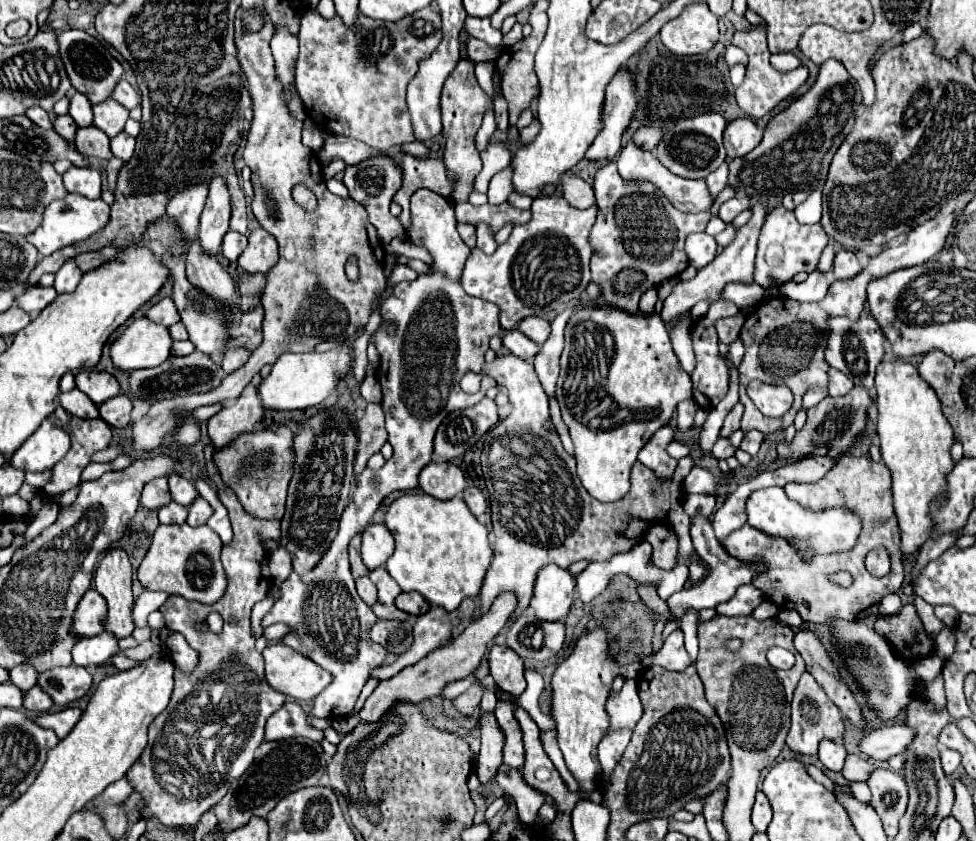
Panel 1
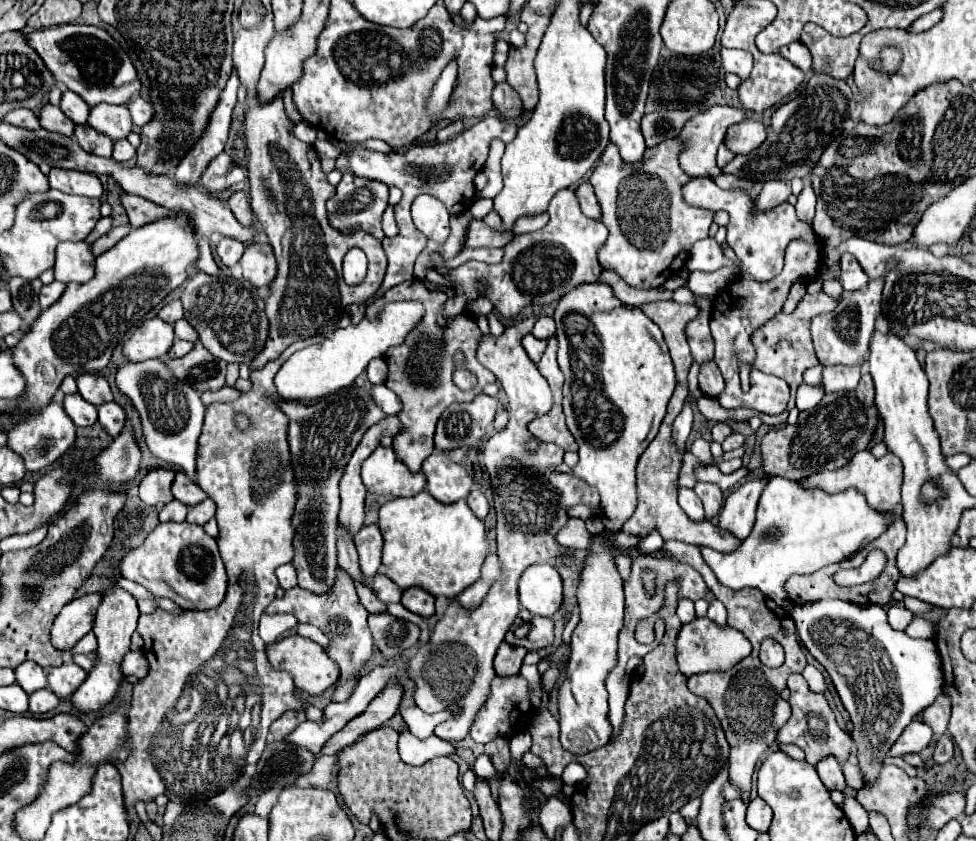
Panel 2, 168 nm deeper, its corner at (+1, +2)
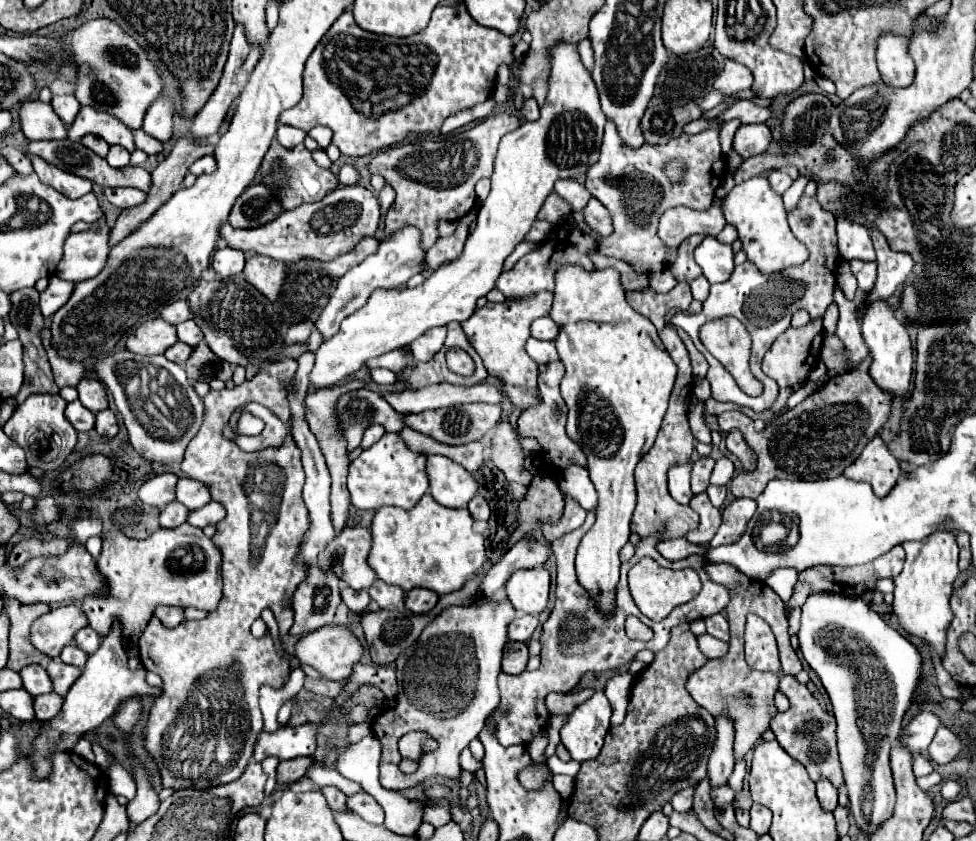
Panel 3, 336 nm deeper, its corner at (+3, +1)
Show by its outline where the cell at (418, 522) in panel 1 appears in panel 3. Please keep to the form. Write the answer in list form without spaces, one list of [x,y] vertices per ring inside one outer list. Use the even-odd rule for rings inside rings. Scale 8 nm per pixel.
[[[431,494],[421,496],[421,500],[411,510],[401,510],[393,506],[383,506],[375,512],[371,522],[371,552],[367,564],[375,570],[377,578],[387,584],[395,584],[405,592],[413,588],[427,588],[439,596],[459,590],[467,580],[477,574],[485,562],[485,538],[473,530],[473,518],[467,508],[451,510],[433,500]]]

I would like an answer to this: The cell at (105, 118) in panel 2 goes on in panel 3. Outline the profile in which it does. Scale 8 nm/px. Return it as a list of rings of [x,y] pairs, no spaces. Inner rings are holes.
[[[83,106],[73,122],[73,126],[69,128],[67,138],[73,142],[79,142],[83,136],[93,134],[103,138],[107,144],[121,144],[123,148],[127,148],[129,152],[135,150],[135,142],[133,142],[133,134],[129,128],[125,128],[125,124],[121,124],[115,116],[107,114],[107,112],[97,112],[95,108]]]

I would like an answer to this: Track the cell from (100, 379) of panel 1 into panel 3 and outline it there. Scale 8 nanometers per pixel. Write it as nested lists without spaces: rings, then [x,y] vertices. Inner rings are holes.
[[[83,378],[77,386],[81,404],[91,412],[101,412],[107,408],[107,390],[99,380]]]

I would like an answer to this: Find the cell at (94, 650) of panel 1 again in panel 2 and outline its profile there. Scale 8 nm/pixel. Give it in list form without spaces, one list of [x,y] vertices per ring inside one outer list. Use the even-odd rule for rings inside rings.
[[[87,633],[87,635],[71,649],[71,655],[79,655],[79,653],[95,653],[95,651],[97,651],[95,633]]]

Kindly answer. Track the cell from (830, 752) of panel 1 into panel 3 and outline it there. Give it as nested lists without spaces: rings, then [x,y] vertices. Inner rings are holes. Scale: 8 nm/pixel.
[[[829,780],[817,782],[817,798],[825,812],[833,812],[837,808],[837,790],[833,788],[833,784]]]

